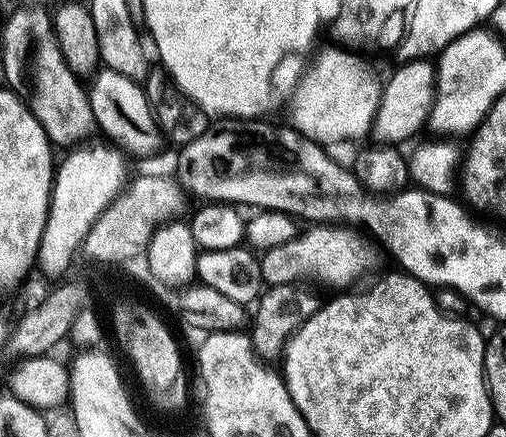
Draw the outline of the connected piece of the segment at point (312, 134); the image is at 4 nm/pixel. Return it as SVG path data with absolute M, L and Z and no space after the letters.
M337 49L328 50L322 53L315 67L311 68L307 76L300 81L299 91L294 93L291 101L291 120L289 120L292 128L298 131L304 140L322 147L330 147L329 145L349 139L359 139L363 135L365 137L371 130L371 124L374 123L382 95L380 80L375 79L360 56L341 53Z

